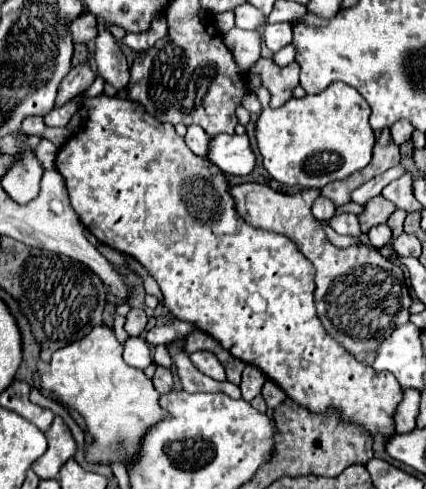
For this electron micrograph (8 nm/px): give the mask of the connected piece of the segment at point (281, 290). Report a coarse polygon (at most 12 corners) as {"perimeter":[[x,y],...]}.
{"perimeter":[[128,97],[56,169],[84,227],[310,413],[394,437],[396,377],[314,265]]}

